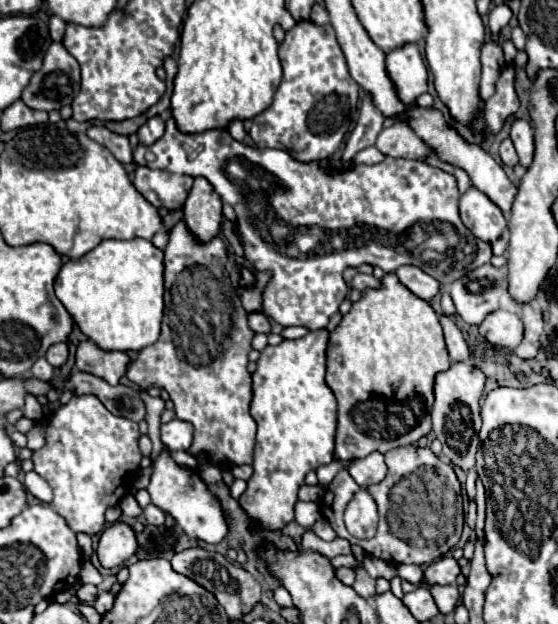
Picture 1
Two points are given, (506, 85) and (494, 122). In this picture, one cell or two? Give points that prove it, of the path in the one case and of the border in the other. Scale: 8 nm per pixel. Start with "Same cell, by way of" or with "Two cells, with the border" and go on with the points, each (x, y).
Same cell, by way of (493, 116)

